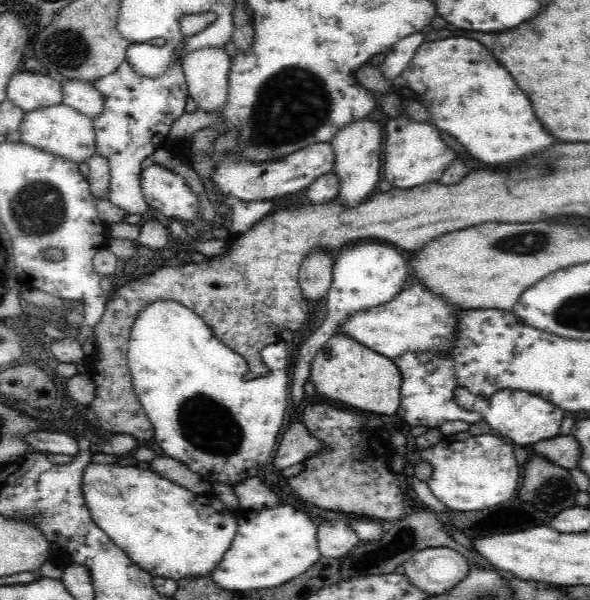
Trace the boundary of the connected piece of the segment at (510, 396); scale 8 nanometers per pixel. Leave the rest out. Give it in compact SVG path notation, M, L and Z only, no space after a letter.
M461 389L461 391L457 391L457 403L461 403L463 409L473 409L473 411L481 413L483 421L487 421L491 429L501 431L503 437L511 439L511 445L519 445L519 447L521 445L531 447L537 441L559 437L561 435L559 427L561 427L561 423L565 419L565 411L563 409L559 409L553 403L541 399L539 395L527 393L527 391L503 389L503 391L497 391L497 393L489 395L487 399L479 399L479 397L473 397L471 393Z

